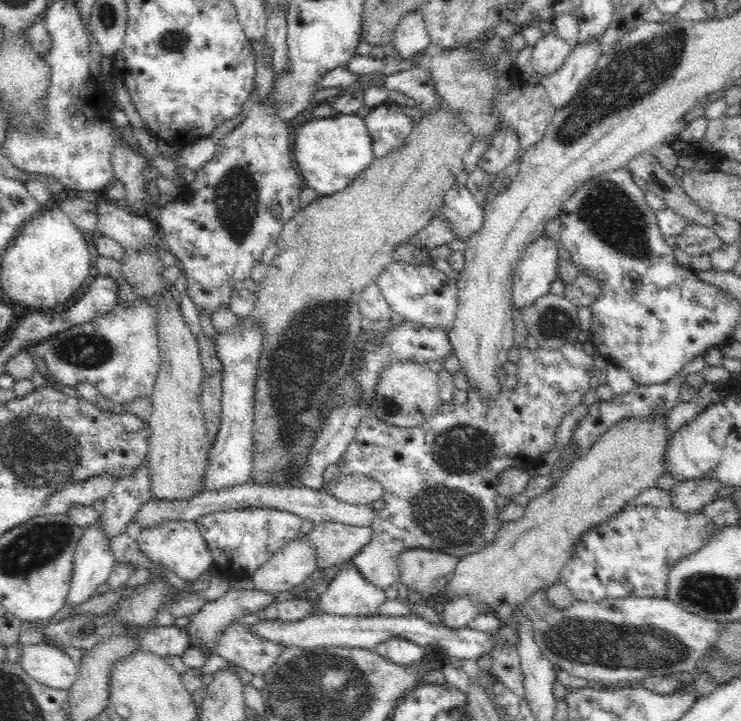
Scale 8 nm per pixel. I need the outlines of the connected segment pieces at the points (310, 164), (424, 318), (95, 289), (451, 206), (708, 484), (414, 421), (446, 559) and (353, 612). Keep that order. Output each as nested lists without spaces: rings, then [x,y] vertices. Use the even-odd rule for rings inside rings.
[[[340,113],[331,117],[307,118],[296,130],[292,156],[298,162],[304,186],[316,190],[319,195],[332,194],[345,189],[373,161],[372,141],[363,118],[354,114]]]
[[[393,261],[380,272],[376,284],[394,317],[430,330],[448,333],[452,330],[459,309],[458,286],[456,281],[444,276],[440,270],[432,266],[412,266]]]
[[[93,275],[90,281],[91,284],[86,288],[86,292],[78,300],[75,300],[72,306],[61,311],[63,318],[68,320],[67,324],[70,327],[93,321],[97,316],[109,313],[118,300],[119,287],[114,279]]]
[[[459,183],[444,194],[439,213],[445,216],[453,230],[459,234],[458,240],[464,241],[480,230],[484,218],[482,205],[474,201],[466,185]]]
[[[696,477],[676,482],[671,488],[672,503],[681,511],[701,510],[718,497],[723,485],[710,477]]]
[[[392,362],[381,370],[375,391],[366,406],[367,413],[378,420],[400,428],[414,428],[432,418],[441,405],[438,375],[426,365],[416,362]]]
[[[408,549],[400,554],[400,580],[409,590],[427,598],[443,592],[458,566],[460,556],[432,549]]]
[[[346,561],[342,570],[334,576],[326,591],[319,596],[316,602],[319,614],[335,614],[336,616],[351,616],[352,618],[368,618],[378,615],[378,610],[383,602],[386,602],[386,594],[375,586],[368,584],[351,561]]]

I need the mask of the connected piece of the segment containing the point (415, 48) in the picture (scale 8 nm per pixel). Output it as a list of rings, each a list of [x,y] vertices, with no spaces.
[[[422,10],[404,14],[393,34],[396,50],[409,60],[410,56],[432,49],[425,29],[425,15]]]

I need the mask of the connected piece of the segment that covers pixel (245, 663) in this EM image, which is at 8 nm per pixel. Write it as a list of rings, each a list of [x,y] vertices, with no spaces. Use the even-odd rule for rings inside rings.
[[[241,622],[228,626],[214,650],[227,662],[252,676],[264,676],[274,666],[283,646],[265,638],[254,636]]]

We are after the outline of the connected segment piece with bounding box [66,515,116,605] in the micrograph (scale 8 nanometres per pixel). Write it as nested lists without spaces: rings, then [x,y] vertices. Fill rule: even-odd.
[[[102,515],[93,525],[82,529],[81,541],[73,552],[73,573],[67,604],[82,604],[98,594],[96,588],[100,584],[108,582],[112,568],[116,566],[116,557],[110,547],[111,539],[102,527]]]

